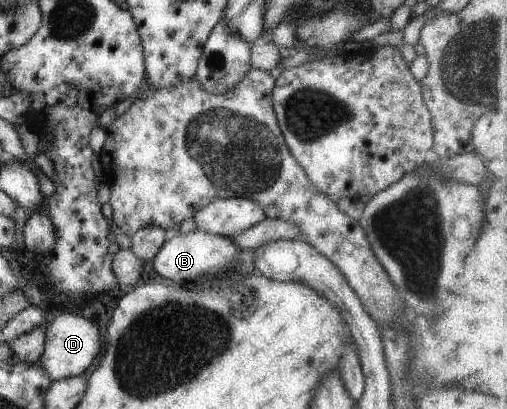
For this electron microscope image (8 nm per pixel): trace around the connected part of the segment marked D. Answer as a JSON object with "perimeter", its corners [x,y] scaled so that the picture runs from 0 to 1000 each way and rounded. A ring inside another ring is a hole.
{"perimeter":[[[122,758],[89,809],[87,853],[73,892],[81,892],[101,929],[114,932],[174,912],[187,888],[191,866],[195,866],[195,807],[183,787],[176,787],[172,763],[144,773],[140,763]]]}

